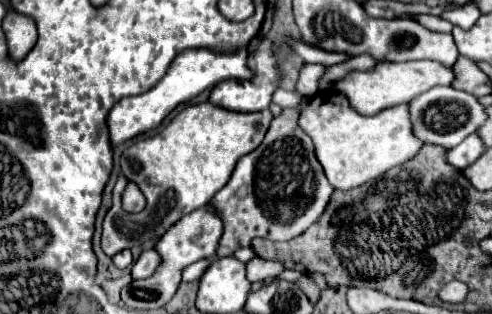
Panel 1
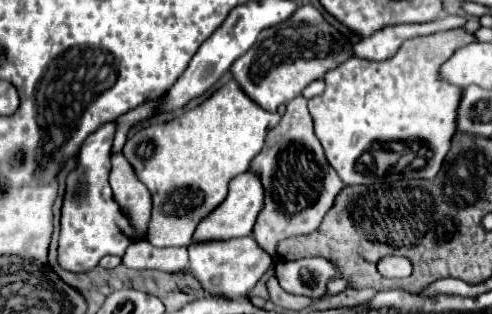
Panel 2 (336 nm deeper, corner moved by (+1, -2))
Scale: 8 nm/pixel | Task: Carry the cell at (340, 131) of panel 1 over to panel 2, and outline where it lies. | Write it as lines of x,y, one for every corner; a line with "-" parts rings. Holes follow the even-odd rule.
463,28
437,32
431,36
419,36
403,42
397,54
389,60
371,62
351,58
339,68
325,74
327,88
321,96
309,100
309,112
313,116
315,134
325,150
327,162
335,168
345,184
383,184
403,178
435,178
449,150
451,136
455,134
457,106
463,92
457,86
441,82
437,70
457,48
469,42
475,42
475,38

